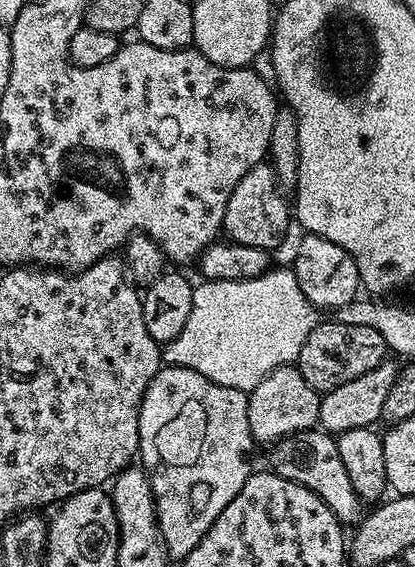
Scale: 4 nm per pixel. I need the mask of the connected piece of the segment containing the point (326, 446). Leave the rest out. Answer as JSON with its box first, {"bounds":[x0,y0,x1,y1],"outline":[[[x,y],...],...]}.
{"bounds":[269,428,364,524],"outline":[[[321,428],[296,432],[273,443],[271,450],[274,451],[270,454],[269,465],[273,473],[284,476],[284,480],[304,484],[304,488],[316,492],[316,496],[320,496],[320,500],[324,500],[324,504],[332,508],[339,522],[354,524],[363,517],[364,503],[356,496],[356,488],[352,488],[352,480],[348,480],[348,472],[344,469],[344,460],[340,460],[335,435],[327,434]]]}

